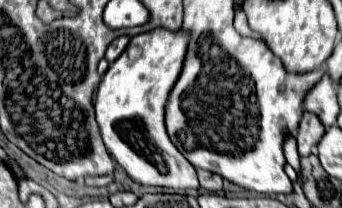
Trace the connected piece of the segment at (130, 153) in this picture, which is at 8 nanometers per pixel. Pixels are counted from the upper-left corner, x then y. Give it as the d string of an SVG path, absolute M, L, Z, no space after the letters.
M151 30L145 34L137 34L131 38L125 52L113 64L109 64L109 70L99 82L97 96L95 96L95 118L99 124L103 144L107 152L123 166L123 170L139 184L167 186L167 188L179 188L179 190L199 188L195 168L173 146L163 124L163 104L167 102L167 92L171 92L175 78L179 78L185 50L187 50L187 34L183 34L183 30L177 30L177 32Z

